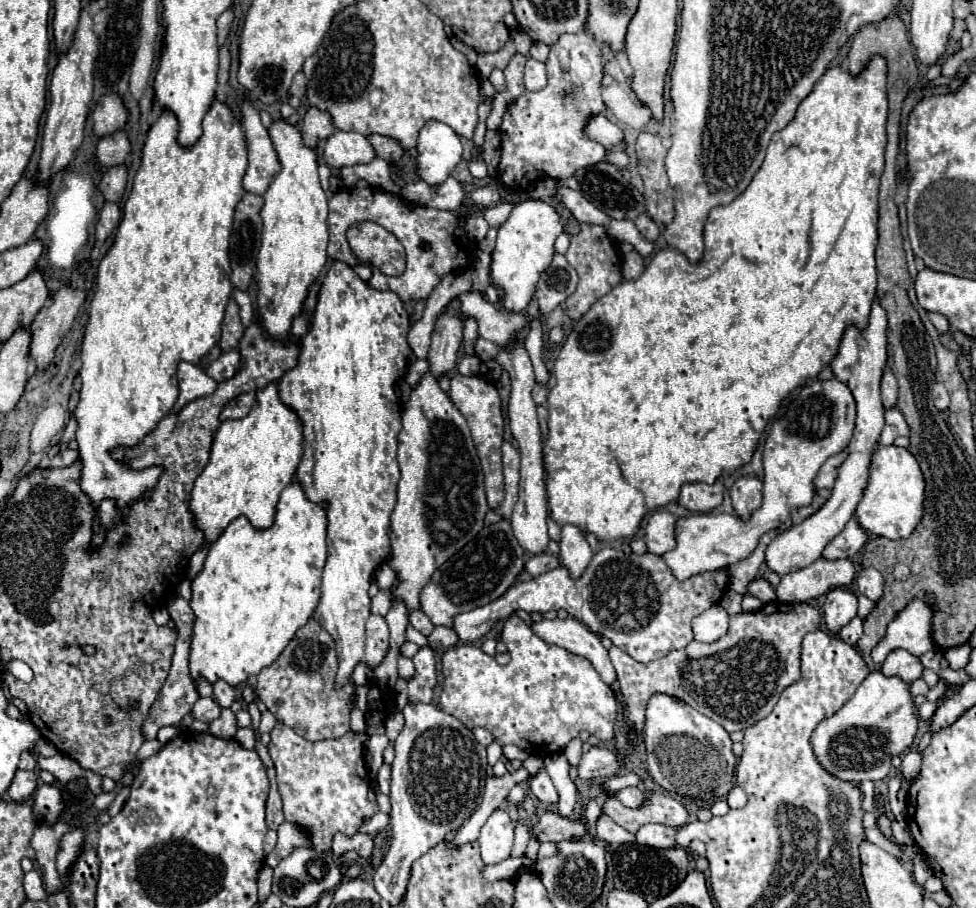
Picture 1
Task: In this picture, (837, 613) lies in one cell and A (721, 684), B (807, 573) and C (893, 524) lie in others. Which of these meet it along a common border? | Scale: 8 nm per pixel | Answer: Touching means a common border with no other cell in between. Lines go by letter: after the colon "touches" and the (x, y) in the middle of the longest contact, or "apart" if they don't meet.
A: touches (822, 618)
B: touches (837, 587)
C: apart

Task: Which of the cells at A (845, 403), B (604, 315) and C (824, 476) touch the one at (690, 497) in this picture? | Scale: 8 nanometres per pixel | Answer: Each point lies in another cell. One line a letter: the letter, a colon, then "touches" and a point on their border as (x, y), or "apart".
A: touches (703, 512)
B: touches (695, 482)
C: apart

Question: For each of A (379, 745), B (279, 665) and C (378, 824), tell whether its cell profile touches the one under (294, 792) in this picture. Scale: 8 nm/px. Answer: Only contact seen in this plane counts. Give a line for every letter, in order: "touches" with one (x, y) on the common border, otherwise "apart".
A: touches (365, 762)
B: touches (309, 739)
C: touches (367, 821)

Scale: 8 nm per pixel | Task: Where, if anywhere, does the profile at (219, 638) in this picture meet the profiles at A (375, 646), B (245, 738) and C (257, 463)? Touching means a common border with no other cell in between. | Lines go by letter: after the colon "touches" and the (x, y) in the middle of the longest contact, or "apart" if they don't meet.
A: apart
B: apart
C: touches (250, 520)

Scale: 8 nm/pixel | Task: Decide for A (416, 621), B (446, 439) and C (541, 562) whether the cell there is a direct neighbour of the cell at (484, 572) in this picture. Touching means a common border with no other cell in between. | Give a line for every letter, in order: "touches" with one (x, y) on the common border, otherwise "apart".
A: touches (427, 616)
B: touches (443, 563)
C: touches (525, 561)

